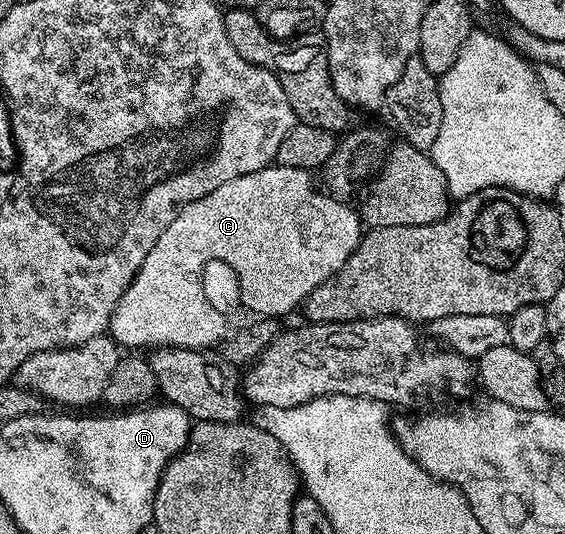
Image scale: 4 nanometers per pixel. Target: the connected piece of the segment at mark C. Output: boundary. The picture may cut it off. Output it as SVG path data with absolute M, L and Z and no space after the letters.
M279 165L263 167L254 173L234 177L234 181L226 181L226 185L218 185L218 189L214 189L214 193L206 193L206 197L186 205L178 213L178 217L174 217L174 221L170 221L170 225L166 225L166 233L162 233L162 237L158 237L158 241L154 241L154 249L150 249L150 253L146 253L146 261L142 261L142 269L138 269L134 281L128 286L126 293L116 306L110 324L111 338L115 339L117 344L124 349L181 347L191 351L202 351L223 344L224 340L230 338L234 333L231 317L226 312L220 311L220 307L244 306L252 317L274 320L287 317L295 312L304 300L310 297L310 293L314 293L314 289L318 289L329 277L338 274L348 264L362 238L362 230L360 231L362 220L359 214L349 204L338 202L335 197L321 189L317 180L315 183L312 178L314 175L311 171Z

